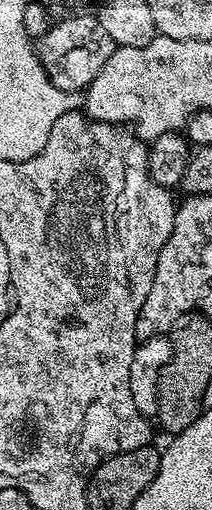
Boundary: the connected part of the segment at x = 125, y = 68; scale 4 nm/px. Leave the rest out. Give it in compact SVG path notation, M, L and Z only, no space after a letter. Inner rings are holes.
M149 43L141 47L120 45L109 55L109 63L91 80L85 90L87 109L85 113L92 121L103 121L106 125L130 127L135 136L144 143L150 143L166 132L178 133L186 126L192 115L181 113L181 97L165 97L165 85L149 85Z

